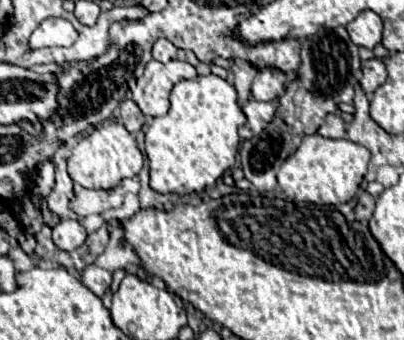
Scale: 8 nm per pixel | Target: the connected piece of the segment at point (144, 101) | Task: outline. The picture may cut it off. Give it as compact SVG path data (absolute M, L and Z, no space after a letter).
M151 60L145 66L143 76L137 78L137 86L131 98L145 116L165 116L169 110L169 92L173 84L195 76L197 70L189 62L171 60L163 64Z

